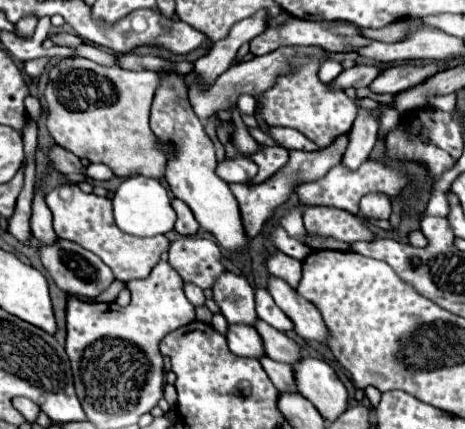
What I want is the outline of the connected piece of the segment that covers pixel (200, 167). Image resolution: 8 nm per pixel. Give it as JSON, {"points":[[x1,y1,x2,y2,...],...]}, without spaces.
{"points":[[157,71,161,73,161,85,157,87,153,95,153,105,151,105,151,117,149,125,151,131,163,145,169,147,169,157,167,157,167,167,165,167,165,181,173,195,189,205,193,211,195,219,199,225,213,233,219,245,227,251,243,251,249,247,245,229,241,225,241,213,239,205,225,181,221,181,215,175,215,147,213,141,207,137,201,121,193,113,189,105,189,85,183,75,175,71]]}

